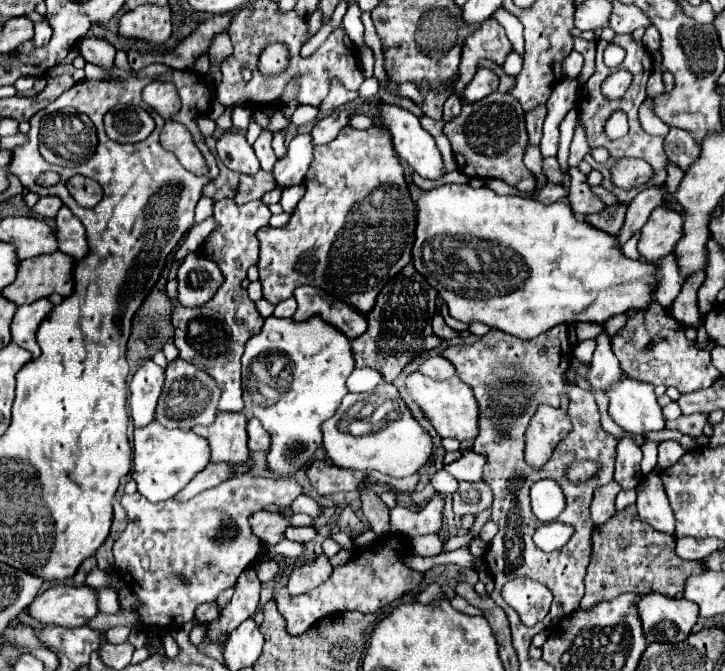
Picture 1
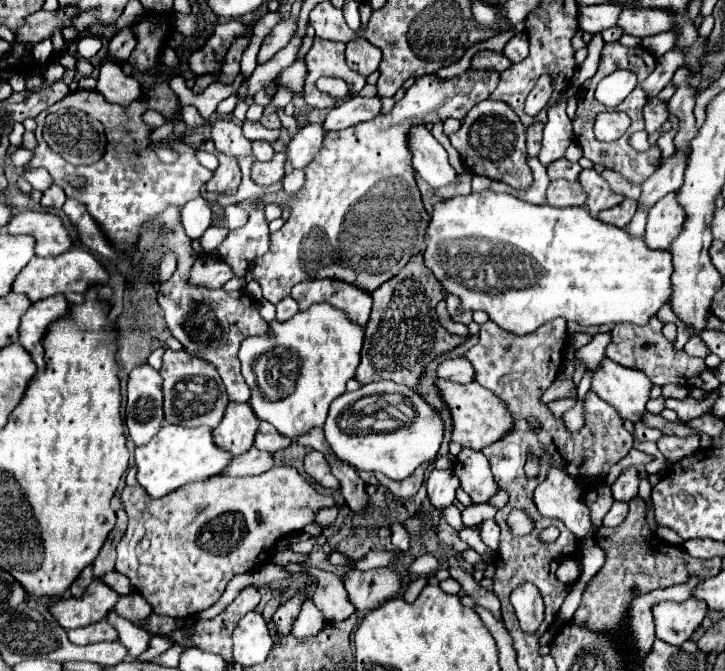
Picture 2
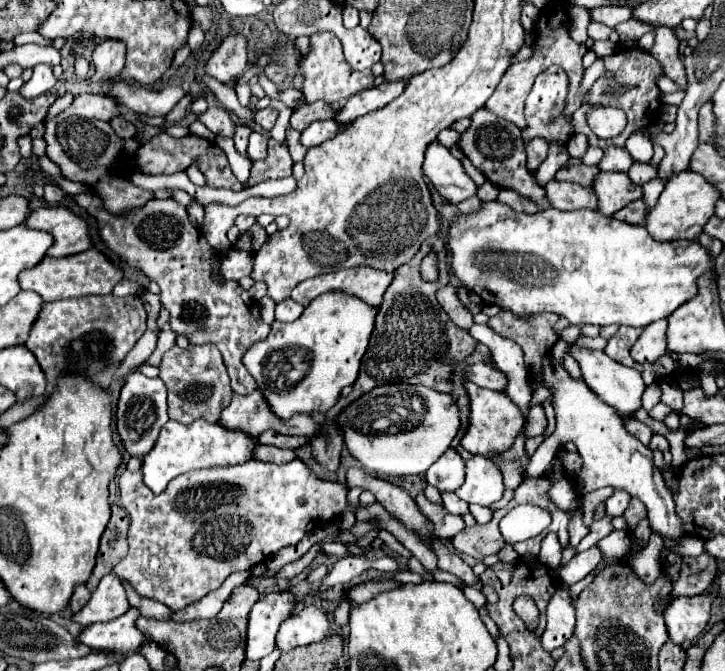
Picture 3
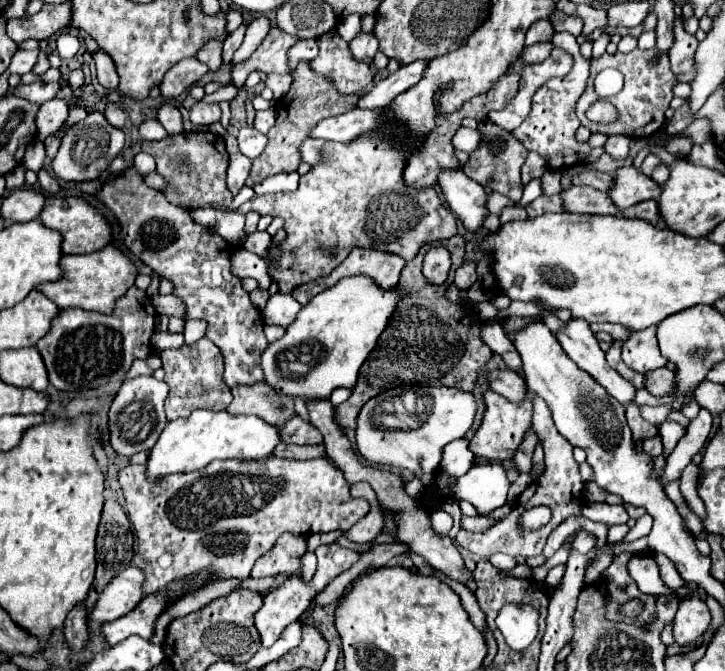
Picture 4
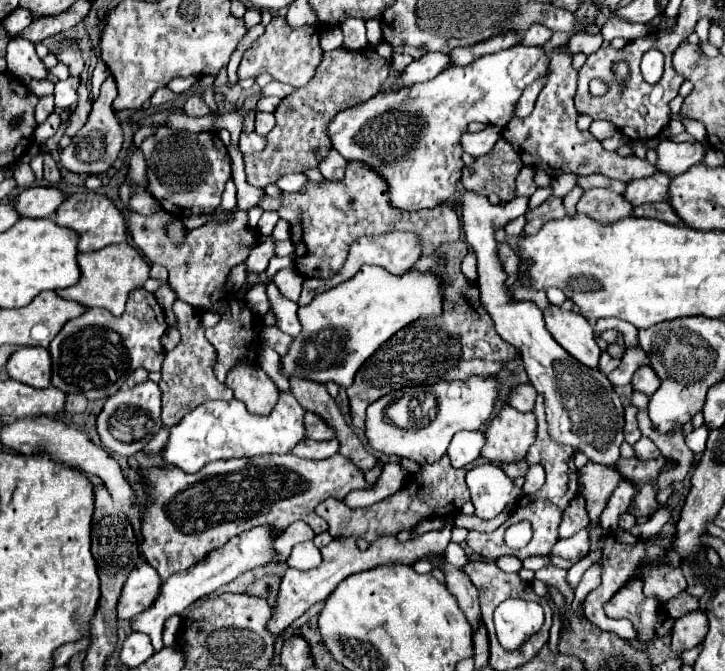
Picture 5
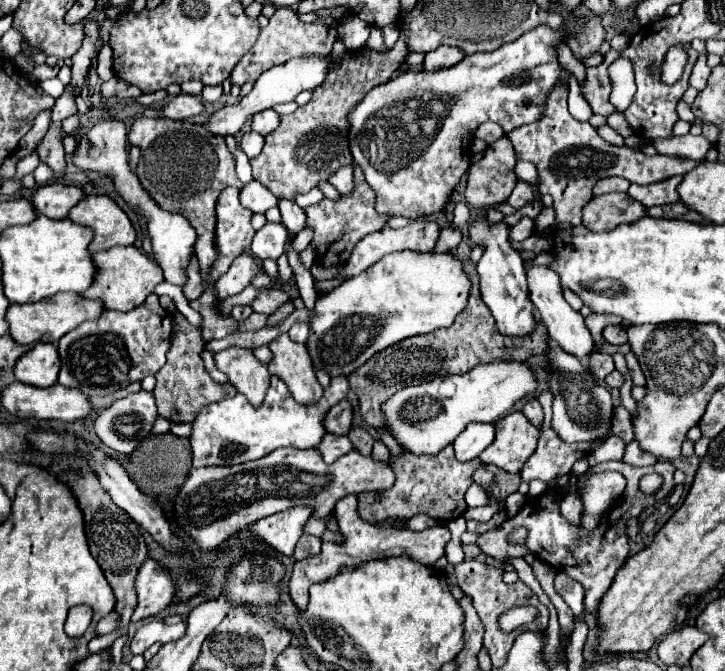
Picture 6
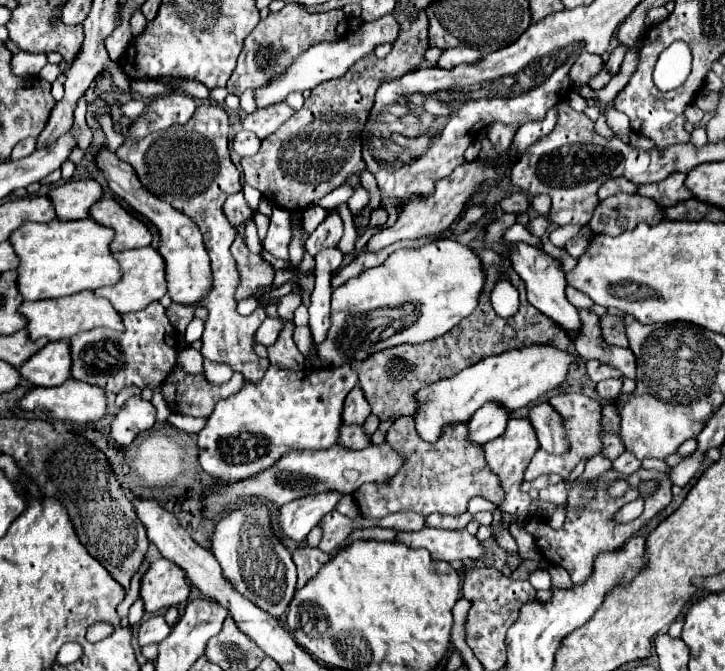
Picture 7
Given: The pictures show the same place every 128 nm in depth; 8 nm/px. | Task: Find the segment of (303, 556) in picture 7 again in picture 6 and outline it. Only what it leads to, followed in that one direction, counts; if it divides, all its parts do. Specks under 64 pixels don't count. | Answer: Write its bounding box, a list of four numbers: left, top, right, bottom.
[288,494,450,608]

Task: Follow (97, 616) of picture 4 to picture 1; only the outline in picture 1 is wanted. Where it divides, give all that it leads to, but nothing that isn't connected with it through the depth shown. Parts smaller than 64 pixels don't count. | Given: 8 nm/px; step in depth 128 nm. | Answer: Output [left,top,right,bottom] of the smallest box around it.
[28,586,98,628]

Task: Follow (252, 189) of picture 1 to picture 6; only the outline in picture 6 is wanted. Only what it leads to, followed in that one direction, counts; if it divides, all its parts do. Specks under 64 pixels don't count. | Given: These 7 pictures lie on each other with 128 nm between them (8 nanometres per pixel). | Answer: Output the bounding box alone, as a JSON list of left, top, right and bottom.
[250,34,410,200]

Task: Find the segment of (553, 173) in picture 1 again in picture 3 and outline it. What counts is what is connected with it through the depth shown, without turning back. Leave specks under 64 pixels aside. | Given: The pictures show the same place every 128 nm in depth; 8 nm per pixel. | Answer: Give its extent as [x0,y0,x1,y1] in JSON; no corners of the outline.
[556,166,600,188]

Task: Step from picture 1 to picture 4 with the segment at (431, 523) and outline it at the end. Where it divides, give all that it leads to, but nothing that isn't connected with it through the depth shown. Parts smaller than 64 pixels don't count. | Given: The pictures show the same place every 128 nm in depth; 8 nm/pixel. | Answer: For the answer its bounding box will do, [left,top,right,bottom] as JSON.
[440,438,474,478]

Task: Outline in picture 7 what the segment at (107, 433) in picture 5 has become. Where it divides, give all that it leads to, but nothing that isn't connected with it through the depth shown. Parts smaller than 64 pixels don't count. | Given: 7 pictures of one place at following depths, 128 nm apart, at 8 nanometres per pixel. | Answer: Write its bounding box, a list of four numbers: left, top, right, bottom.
[112,398,156,446]

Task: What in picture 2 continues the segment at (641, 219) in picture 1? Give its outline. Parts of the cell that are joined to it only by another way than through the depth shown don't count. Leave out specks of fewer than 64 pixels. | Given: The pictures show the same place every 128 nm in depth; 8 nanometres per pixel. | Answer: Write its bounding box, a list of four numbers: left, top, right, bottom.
[638,150,688,210]

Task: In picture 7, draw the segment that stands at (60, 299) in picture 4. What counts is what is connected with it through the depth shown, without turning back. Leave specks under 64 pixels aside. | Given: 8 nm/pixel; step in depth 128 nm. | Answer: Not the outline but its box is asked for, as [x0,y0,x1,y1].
[94,246,168,314]

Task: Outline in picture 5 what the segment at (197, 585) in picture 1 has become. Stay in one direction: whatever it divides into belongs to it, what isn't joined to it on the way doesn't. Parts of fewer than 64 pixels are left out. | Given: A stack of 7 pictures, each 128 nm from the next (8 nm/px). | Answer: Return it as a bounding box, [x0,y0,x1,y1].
[142,454,370,580]

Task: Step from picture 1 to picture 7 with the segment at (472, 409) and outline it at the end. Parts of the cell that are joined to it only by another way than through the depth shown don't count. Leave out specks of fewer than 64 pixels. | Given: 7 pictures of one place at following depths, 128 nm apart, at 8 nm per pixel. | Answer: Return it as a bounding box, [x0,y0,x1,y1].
[484,418,538,518]

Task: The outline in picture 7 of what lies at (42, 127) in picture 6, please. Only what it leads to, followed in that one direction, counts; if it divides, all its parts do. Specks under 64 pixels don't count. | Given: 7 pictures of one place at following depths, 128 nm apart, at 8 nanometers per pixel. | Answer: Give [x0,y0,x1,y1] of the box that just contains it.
[12,138,36,160]

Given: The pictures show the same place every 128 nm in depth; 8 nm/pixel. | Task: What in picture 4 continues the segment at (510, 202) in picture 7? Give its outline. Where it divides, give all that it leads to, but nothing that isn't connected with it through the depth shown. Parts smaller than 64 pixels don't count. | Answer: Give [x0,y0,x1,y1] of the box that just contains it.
[522,152,546,184]

